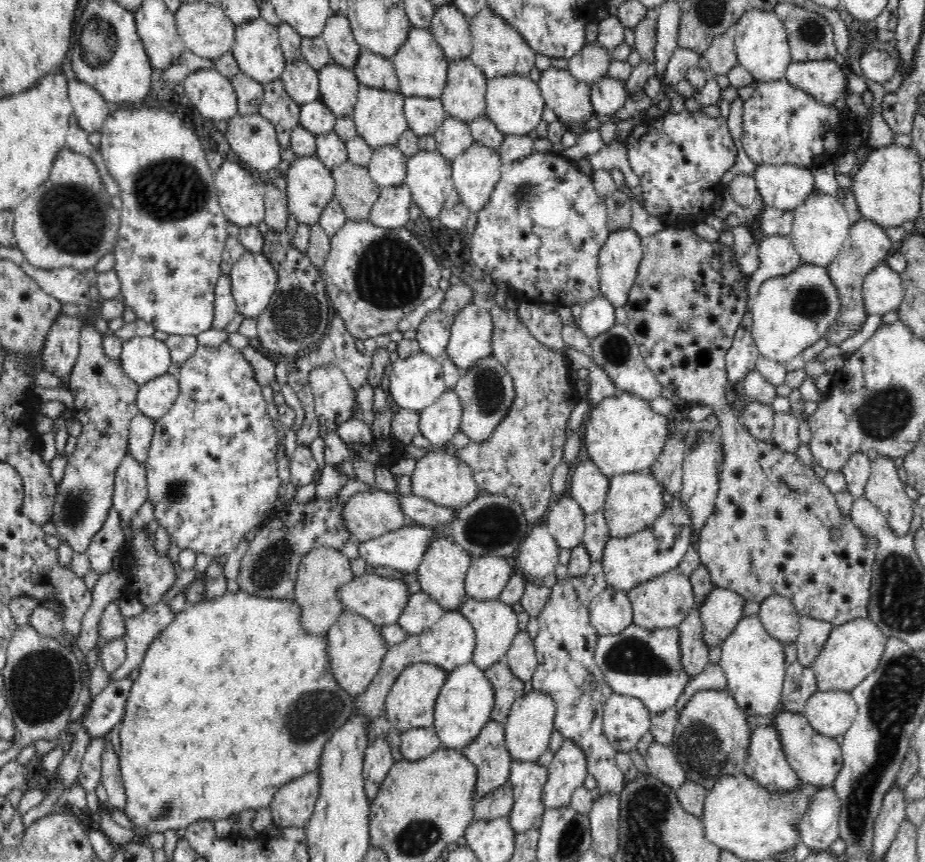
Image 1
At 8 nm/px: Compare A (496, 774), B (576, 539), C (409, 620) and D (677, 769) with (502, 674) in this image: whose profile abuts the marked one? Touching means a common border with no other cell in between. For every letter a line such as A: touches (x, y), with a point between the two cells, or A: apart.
A: touches (497, 721)
B: apart
C: apart
D: apart

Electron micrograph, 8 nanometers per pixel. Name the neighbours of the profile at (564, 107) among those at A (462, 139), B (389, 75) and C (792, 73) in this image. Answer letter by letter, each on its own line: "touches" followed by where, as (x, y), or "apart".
A: apart
B: apart
C: apart

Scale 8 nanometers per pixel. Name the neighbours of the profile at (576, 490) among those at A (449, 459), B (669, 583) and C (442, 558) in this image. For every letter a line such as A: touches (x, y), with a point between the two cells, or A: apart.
A: apart
B: apart
C: apart

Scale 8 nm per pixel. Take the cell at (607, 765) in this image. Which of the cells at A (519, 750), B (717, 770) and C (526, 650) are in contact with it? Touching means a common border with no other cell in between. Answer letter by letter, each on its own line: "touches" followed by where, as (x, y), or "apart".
A: touches (553, 701)
B: apart
C: touches (536, 659)

